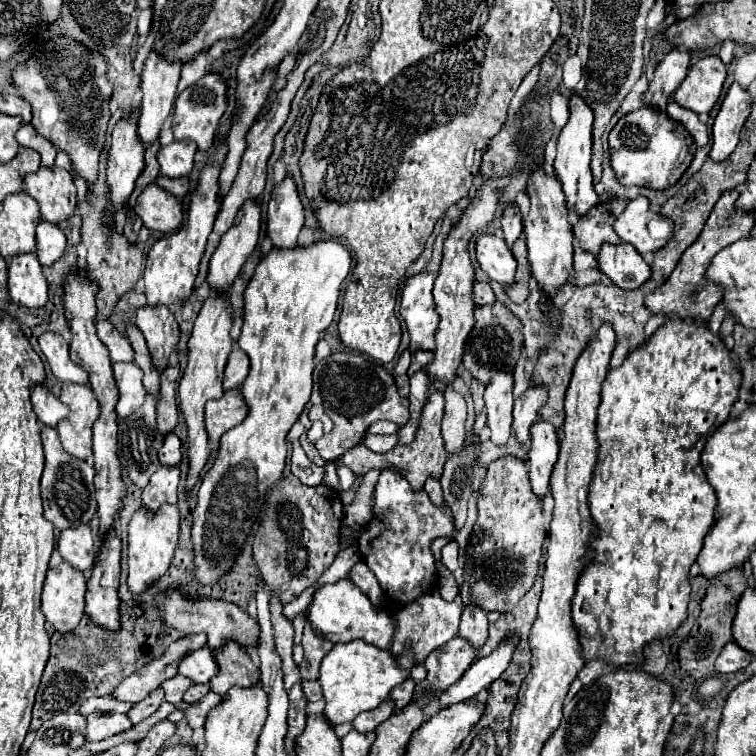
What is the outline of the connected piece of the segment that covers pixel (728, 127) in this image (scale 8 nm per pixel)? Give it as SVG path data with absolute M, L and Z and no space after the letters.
M736 81L732 83L720 113L712 125L712 149L708 153L710 161L724 161L740 143L740 131L750 115L750 93L744 91Z

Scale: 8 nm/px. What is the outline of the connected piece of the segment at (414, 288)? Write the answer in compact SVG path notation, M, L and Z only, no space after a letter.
M422 271L408 277L402 289L400 315L404 317L410 333L410 351L430 351L434 353L434 333L440 323L436 303L432 297L434 279L438 273Z

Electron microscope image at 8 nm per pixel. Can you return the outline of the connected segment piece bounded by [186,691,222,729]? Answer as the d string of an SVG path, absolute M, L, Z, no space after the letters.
M210 691L210 695L206 695L204 699L200 699L198 703L188 705L188 707L186 707L186 721L188 721L188 725L190 725L192 729L202 729L204 723L206 723L208 713L210 713L216 705L220 705L220 703L222 703L222 697L216 695L214 691Z

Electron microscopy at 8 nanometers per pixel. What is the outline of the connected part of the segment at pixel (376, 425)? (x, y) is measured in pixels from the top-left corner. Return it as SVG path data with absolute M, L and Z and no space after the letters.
M374 421L370 427L368 427L368 433L386 433L386 435L392 435L396 433L398 427L390 421Z

